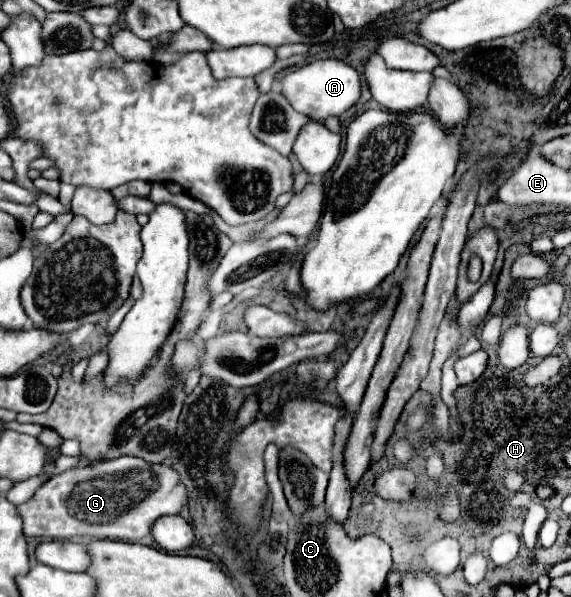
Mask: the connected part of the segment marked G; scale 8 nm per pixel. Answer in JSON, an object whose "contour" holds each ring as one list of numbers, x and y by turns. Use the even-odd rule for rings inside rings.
{"contour":[[120,456,116,460,104,464,92,464,82,468,70,468,54,478,50,478,28,502,20,504,16,510,24,522,26,536,44,536,68,540,74,536,90,536,96,540,122,540,122,542,138,542,140,538,150,534,152,522,160,516,176,516,182,514,188,506,188,490,180,482,178,472,166,464,150,464,146,460,134,456]]}

